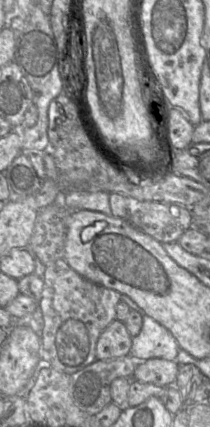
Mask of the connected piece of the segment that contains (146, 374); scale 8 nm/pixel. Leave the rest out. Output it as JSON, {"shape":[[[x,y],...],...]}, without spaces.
{"shape":[[[151,358],[138,362],[132,379],[157,386],[175,385],[179,364],[176,361]]]}

